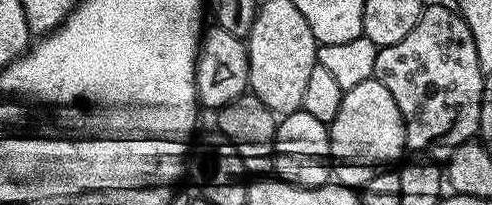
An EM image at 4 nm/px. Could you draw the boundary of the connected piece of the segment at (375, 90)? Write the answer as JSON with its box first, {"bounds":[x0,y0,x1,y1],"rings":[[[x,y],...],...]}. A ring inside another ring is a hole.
{"bounds":[328,79,406,189],"rings":[[[368,79],[363,81],[363,85],[355,85],[355,89],[345,92],[339,114],[333,123],[328,124],[328,128],[330,156],[345,163],[338,171],[336,168],[336,182],[346,183],[354,189],[369,180],[370,169],[392,164],[389,163],[392,159],[400,160],[401,151],[406,150],[405,119],[399,113],[399,105],[395,105],[395,97],[387,93],[378,79]]]}

